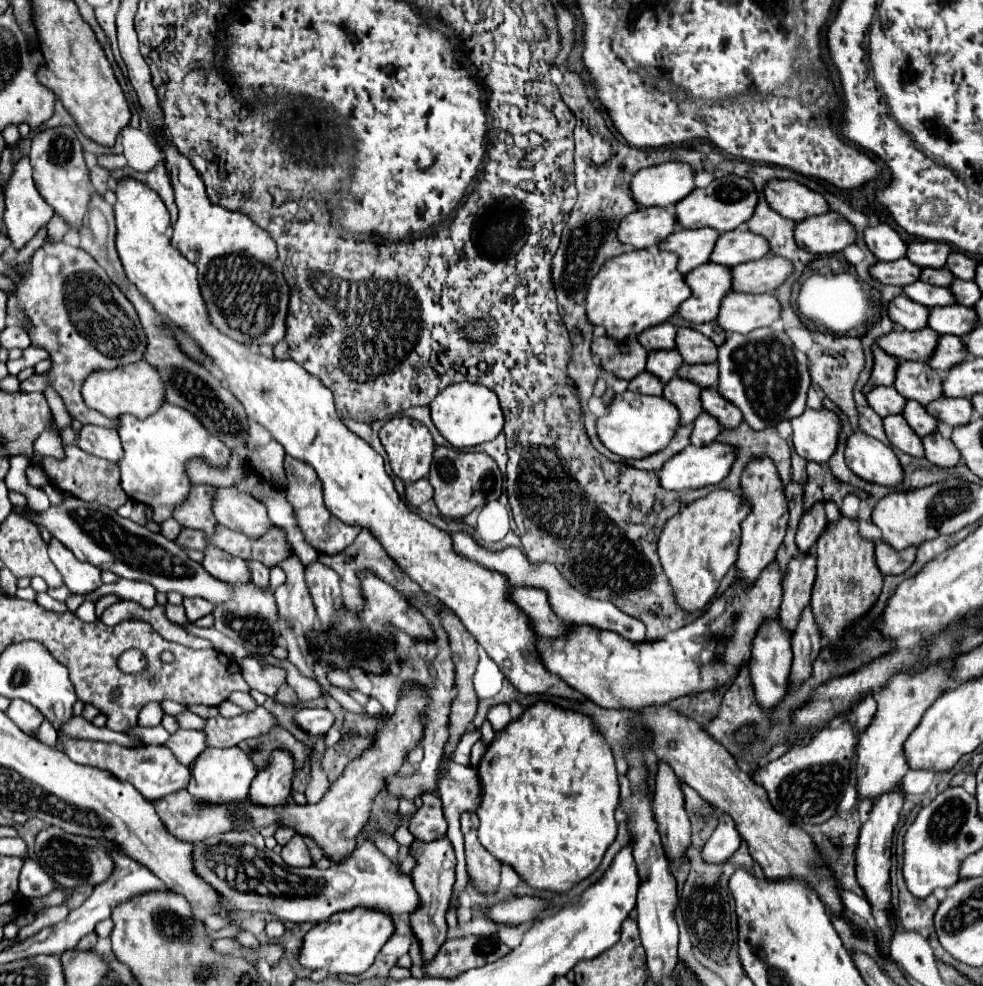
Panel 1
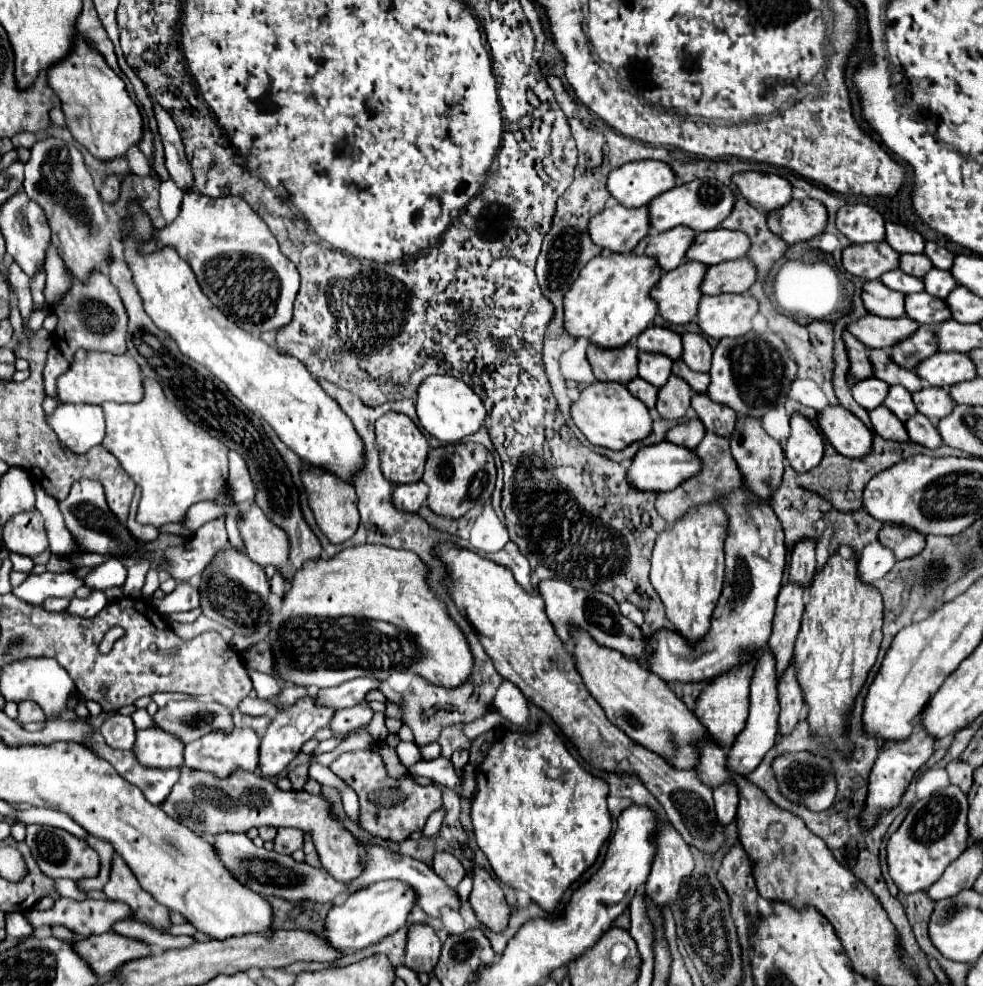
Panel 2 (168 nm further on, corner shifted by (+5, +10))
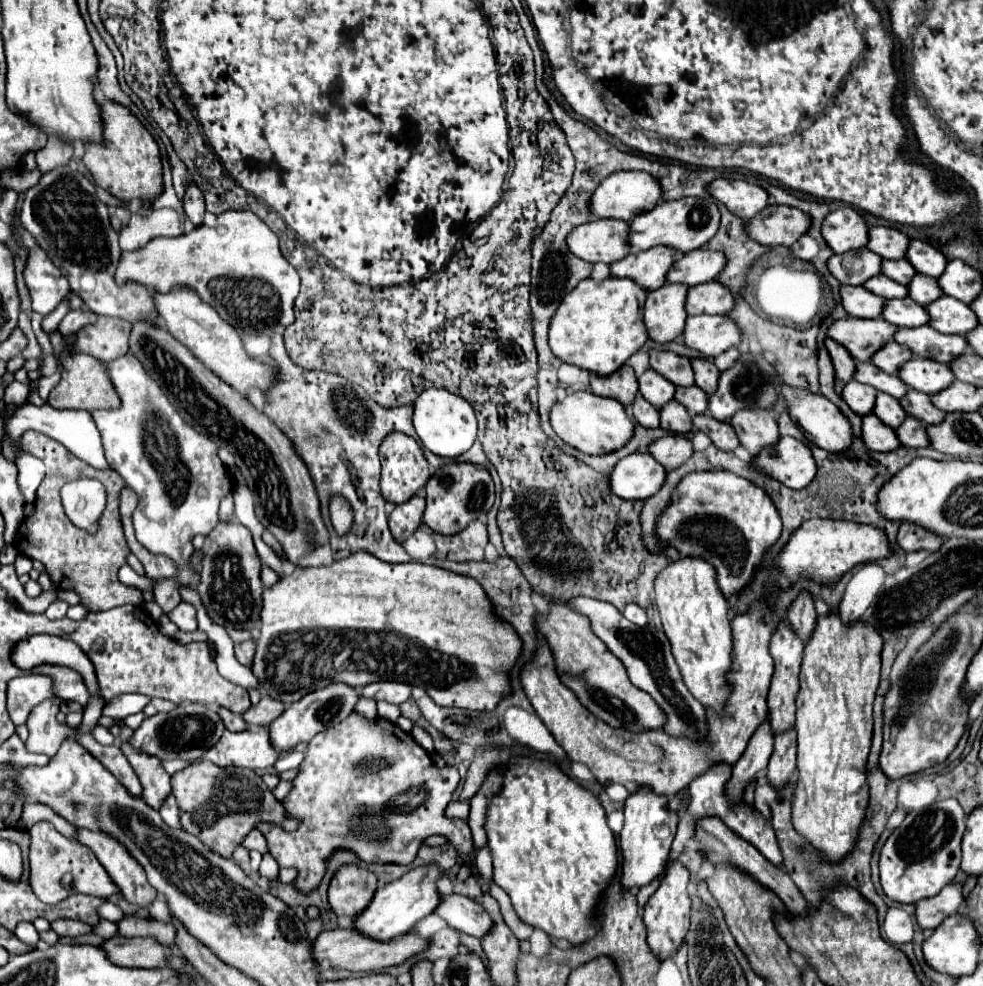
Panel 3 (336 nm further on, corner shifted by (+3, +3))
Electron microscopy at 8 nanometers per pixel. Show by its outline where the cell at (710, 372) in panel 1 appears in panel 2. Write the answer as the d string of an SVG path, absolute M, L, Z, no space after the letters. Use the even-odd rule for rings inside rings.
M683 360L673 362L673 374L681 376L695 392L705 392L709 386L709 374L707 372L695 372L689 366L685 366Z

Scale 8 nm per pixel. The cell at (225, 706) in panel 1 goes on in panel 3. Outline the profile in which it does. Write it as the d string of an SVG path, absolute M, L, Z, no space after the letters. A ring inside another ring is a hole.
M268 695L262 696L257 705L251 705L245 713L243 719L247 725L257 727L257 725L269 725L285 710L284 703L271 699Z

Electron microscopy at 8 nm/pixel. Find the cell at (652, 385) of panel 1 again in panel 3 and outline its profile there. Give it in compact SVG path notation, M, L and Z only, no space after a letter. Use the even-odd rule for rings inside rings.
M641 395L635 399L635 403L633 403L631 409L633 409L635 419L637 419L639 425L651 427L651 429L659 427L659 409L655 409L651 403L647 403Z

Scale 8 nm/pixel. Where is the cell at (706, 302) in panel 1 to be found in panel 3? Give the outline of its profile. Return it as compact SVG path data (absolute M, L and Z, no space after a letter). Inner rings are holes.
M663 285L661 289L649 291L643 307L643 323L649 339L655 343L669 343L681 337L685 329L685 297L687 285Z

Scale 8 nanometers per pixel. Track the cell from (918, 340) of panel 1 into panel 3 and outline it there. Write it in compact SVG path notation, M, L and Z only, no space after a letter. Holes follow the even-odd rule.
M847 317L833 321L827 329L827 337L843 345L857 361L869 361L869 357L879 351L879 347L887 343L895 331L897 327L883 319Z

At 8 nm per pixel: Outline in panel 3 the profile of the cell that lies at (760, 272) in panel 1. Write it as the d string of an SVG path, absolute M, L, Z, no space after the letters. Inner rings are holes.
M717 281L695 285L687 291L687 315L727 315L733 309L733 295Z

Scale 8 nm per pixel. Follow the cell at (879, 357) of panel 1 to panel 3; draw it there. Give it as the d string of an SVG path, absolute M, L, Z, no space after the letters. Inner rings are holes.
M825 339L825 347L829 351L829 357L831 357L831 363L833 363L833 369L835 369L835 393L841 393L843 385L855 373L853 357L847 353L847 349L843 349L843 345L835 343L833 339Z

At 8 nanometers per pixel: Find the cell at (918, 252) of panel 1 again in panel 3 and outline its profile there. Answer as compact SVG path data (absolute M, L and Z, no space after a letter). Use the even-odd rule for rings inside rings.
M869 227L867 249L879 253L883 259L903 259L907 251L909 237L891 227Z

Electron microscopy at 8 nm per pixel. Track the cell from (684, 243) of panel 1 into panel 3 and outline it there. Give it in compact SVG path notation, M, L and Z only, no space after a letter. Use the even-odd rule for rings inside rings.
M655 247L647 251L629 253L623 261L615 261L611 267L611 277L631 279L639 287L653 291L665 285L665 275L675 261L675 251L669 247Z

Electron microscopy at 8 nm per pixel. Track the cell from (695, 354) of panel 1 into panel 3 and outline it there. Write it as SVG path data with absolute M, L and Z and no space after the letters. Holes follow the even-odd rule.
M695 359L693 361L693 371L695 371L695 385L701 387L707 395L715 393L717 379L719 379L719 369L707 359Z

